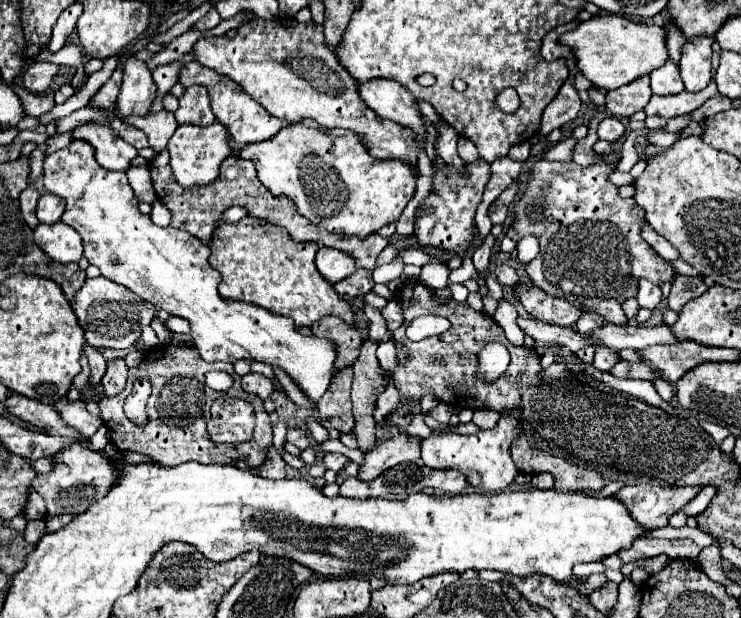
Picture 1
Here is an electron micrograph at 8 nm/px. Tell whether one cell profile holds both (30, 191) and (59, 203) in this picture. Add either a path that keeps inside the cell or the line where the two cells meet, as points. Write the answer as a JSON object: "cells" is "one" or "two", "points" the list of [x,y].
{"cells":"two","points":[[40,223],[39,219],[37,218],[36,211],[39,198],[42,196],[42,192]]}

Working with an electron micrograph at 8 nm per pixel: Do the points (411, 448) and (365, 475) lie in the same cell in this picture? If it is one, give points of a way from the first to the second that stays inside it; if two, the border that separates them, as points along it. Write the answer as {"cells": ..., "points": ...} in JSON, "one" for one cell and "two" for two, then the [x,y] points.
{"cells":"one","points":[[384,455],[367,468]]}

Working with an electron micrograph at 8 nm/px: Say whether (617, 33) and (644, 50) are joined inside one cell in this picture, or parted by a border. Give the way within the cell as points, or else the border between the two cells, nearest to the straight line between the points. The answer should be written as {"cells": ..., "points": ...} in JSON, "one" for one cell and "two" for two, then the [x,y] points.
{"cells":"one","points":[[631,41]]}

